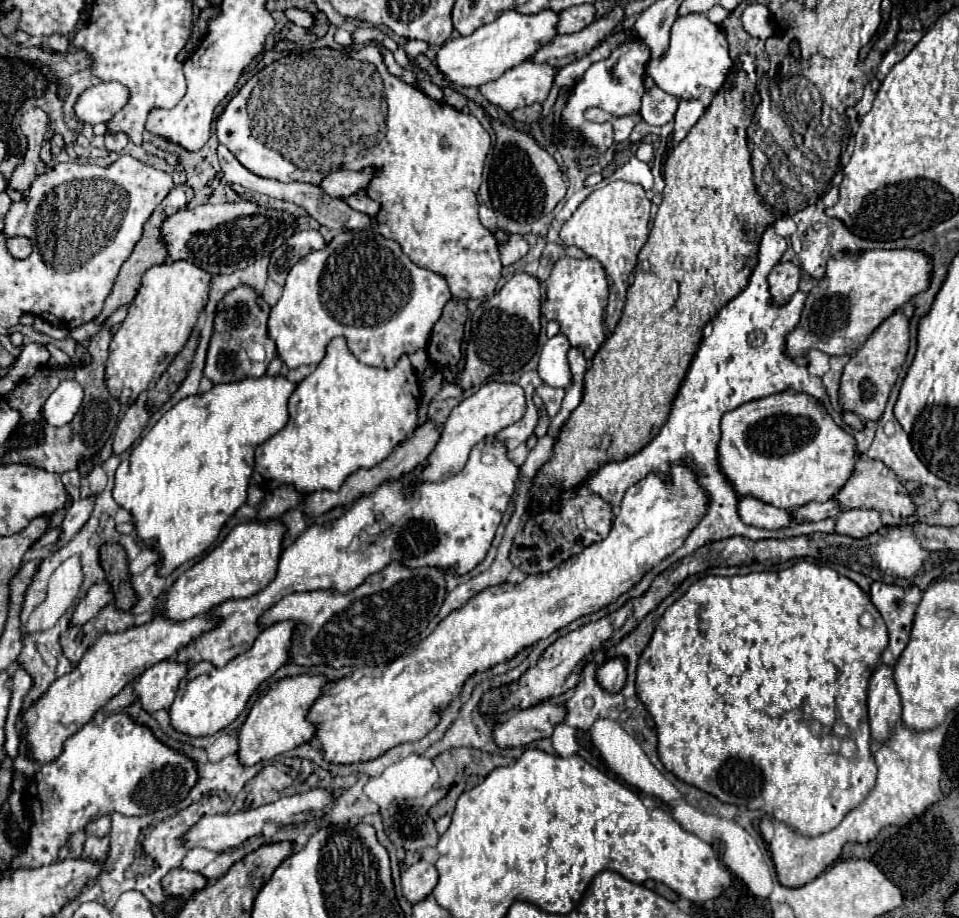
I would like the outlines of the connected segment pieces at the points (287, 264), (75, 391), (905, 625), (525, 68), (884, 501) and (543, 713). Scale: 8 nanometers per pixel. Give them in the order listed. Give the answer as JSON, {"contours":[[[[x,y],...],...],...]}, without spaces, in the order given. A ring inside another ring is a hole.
{"contours":[[[[301,231],[295,233],[293,237],[289,237],[279,249],[275,249],[271,253],[271,263],[269,263],[269,279],[273,279],[275,283],[283,285],[287,273],[291,271],[291,267],[305,257],[311,251],[319,251],[325,249],[325,239],[321,237],[319,231]]],[[[75,379],[61,381],[43,405],[43,417],[53,427],[71,423],[83,401],[83,387]]],[[[873,583],[869,591],[873,605],[879,609],[889,631],[889,643],[881,655],[881,661],[893,665],[909,641],[913,615],[921,601],[921,589],[917,585],[899,587],[887,583]]],[[[525,61],[505,71],[499,79],[481,85],[479,91],[489,103],[510,113],[517,107],[543,103],[553,85],[553,77],[555,77],[555,71],[547,63]]],[[[859,457],[855,463],[855,469],[847,483],[839,489],[839,493],[833,497],[841,511],[853,509],[853,507],[865,507],[865,509],[877,509],[877,511],[889,511],[893,517],[909,517],[915,513],[913,501],[909,499],[909,493],[905,487],[897,481],[897,475],[883,465],[881,461],[869,459],[869,457]]],[[[545,701],[505,717],[495,725],[491,735],[499,749],[527,747],[533,741],[551,737],[553,729],[563,721],[563,717],[565,717],[565,711],[561,703]]]]}

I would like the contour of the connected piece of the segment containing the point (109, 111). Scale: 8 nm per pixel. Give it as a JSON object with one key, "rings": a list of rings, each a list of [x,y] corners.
{"rings":[[[99,83],[95,87],[89,87],[81,93],[81,97],[75,103],[75,119],[83,125],[97,125],[109,121],[113,113],[123,109],[123,105],[129,99],[129,89],[123,85],[111,83]]]}

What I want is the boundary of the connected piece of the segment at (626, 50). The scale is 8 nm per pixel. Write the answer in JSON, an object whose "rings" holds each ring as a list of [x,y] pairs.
{"rings":[[[639,39],[627,41],[619,45],[607,59],[593,63],[581,81],[575,85],[573,95],[569,97],[569,103],[563,111],[563,129],[573,131],[575,135],[581,135],[585,141],[591,143],[591,147],[597,147],[599,151],[605,151],[613,143],[613,125],[611,123],[601,123],[601,125],[587,125],[589,121],[585,119],[585,111],[589,107],[599,107],[613,117],[625,117],[639,113],[641,109],[641,97],[645,93],[645,65],[651,59],[651,51],[645,43]]]}

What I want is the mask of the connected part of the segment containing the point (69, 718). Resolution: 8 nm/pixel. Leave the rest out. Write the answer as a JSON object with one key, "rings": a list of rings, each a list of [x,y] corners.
{"rings":[[[209,615],[193,617],[181,623],[155,617],[141,627],[129,627],[121,633],[105,633],[105,637],[99,637],[93,649],[89,649],[79,661],[79,665],[65,677],[59,677],[43,693],[43,697],[23,713],[25,745],[29,749],[29,757],[39,763],[53,761],[53,757],[61,753],[63,741],[77,733],[77,729],[81,729],[85,723],[89,723],[93,713],[101,709],[111,697],[115,697],[127,683],[131,683],[145,669],[173,657],[181,645],[187,645],[193,637],[199,637],[205,633],[205,629],[211,627],[213,621],[209,621]]]}

